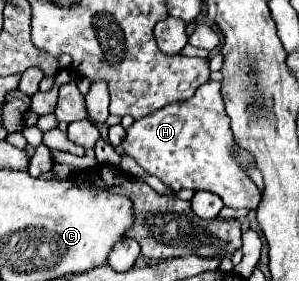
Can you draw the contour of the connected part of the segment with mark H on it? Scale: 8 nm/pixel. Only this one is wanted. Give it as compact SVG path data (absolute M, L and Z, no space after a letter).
M204 82L192 98L174 102L136 120L128 128L122 148L146 174L160 178L172 190L208 190L218 194L230 208L256 210L260 202L260 192L248 176L248 170L254 168L256 162L252 162L252 154L234 140L230 118L220 100L220 82Z

